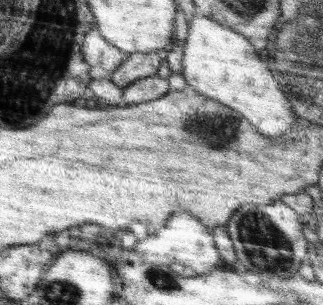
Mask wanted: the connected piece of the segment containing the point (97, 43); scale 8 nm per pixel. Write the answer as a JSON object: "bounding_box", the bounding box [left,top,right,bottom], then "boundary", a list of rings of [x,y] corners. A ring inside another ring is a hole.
{"bounding_box":[81,27,127,72],"boundary":[[[96,27],[87,31],[81,43],[81,52],[86,63],[91,67],[100,66],[113,72],[127,57],[127,54],[110,45]]]}

